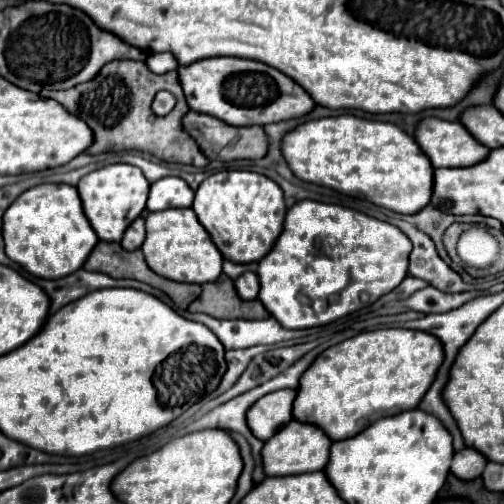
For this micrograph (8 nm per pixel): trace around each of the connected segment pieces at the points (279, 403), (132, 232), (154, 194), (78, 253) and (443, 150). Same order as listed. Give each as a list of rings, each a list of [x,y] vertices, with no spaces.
[[[280,389],[258,399],[258,403],[246,413],[246,421],[250,423],[250,431],[254,431],[254,437],[266,441],[270,439],[270,435],[290,423],[294,397],[294,389]]]
[[[138,217],[128,229],[126,235],[122,239],[122,247],[126,247],[126,251],[136,251],[140,249],[144,243],[144,219]]]
[[[164,177],[150,187],[148,211],[164,211],[170,207],[192,207],[194,191],[180,177]]]
[[[38,185],[24,191],[4,215],[4,243],[6,255],[20,263],[28,273],[42,279],[60,279],[78,271],[94,245],[98,235],[90,227],[80,195],[72,185]]]
[[[424,119],[416,129],[416,141],[434,167],[472,167],[478,159],[486,159],[486,145],[478,143],[462,123]]]

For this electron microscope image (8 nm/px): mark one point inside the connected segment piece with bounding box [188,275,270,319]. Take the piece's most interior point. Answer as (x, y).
(220, 299)

